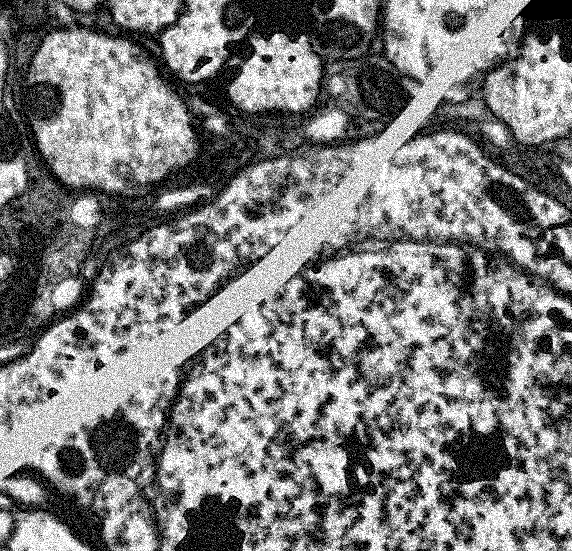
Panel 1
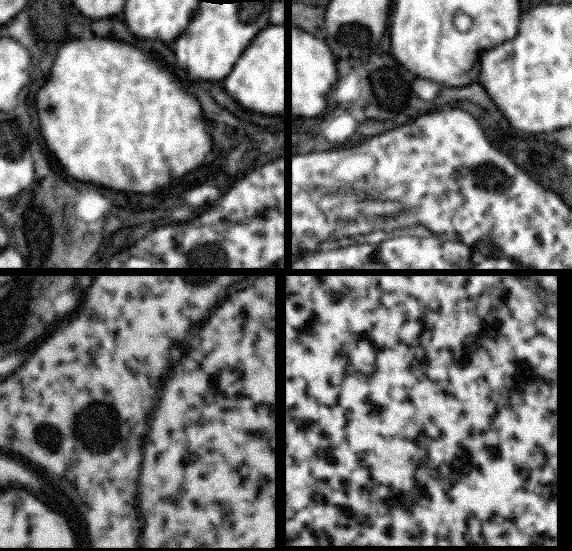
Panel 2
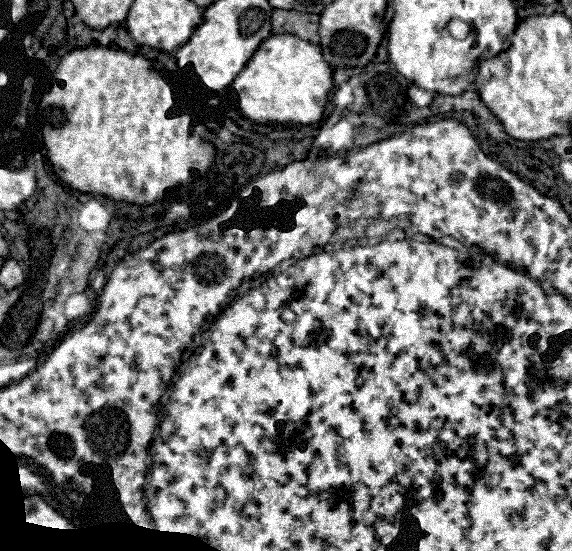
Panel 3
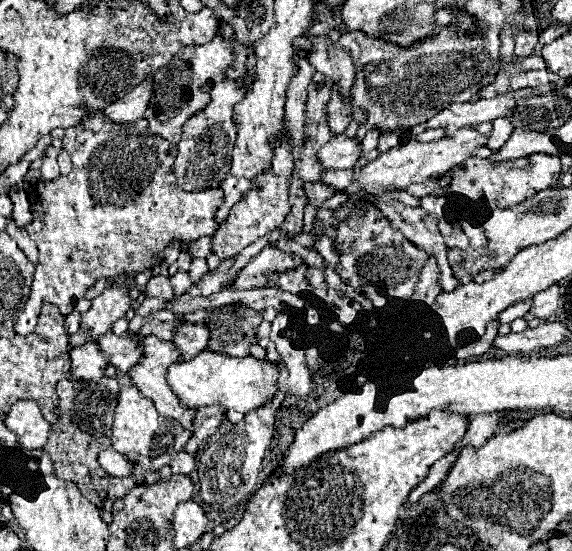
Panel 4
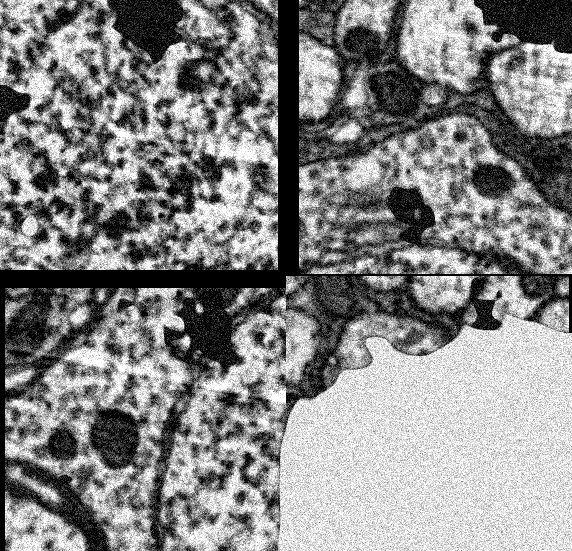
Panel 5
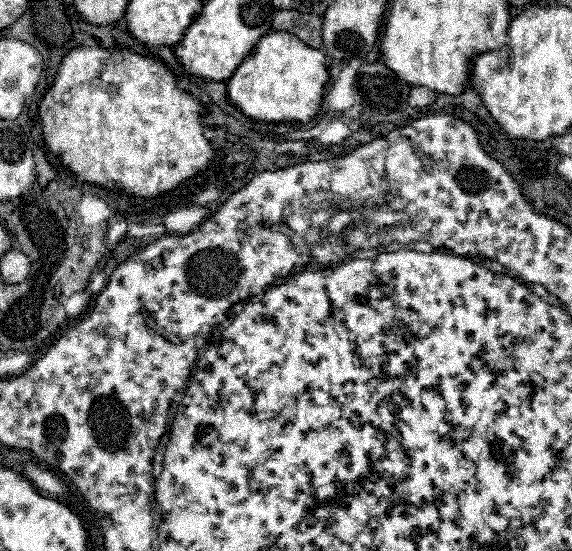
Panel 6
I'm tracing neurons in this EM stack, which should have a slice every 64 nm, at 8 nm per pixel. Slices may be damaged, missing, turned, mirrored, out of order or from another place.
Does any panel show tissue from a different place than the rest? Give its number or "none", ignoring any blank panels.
4

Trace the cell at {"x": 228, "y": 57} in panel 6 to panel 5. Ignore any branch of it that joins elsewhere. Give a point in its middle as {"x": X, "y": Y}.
{"x": 515, "y": 289}

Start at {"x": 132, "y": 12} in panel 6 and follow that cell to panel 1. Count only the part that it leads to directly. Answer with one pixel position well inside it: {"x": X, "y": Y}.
{"x": 145, "y": 0}

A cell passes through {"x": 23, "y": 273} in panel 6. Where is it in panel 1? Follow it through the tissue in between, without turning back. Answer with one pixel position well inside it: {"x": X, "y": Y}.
{"x": 2, "y": 268}

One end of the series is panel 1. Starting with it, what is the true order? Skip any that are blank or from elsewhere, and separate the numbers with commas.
1, 3, 2, 5, 6

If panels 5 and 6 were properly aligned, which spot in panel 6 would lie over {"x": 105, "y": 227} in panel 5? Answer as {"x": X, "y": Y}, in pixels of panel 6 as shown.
{"x": 400, "y": 509}

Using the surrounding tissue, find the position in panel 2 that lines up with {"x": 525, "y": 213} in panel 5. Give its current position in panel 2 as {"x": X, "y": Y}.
{"x": 517, "y": 208}

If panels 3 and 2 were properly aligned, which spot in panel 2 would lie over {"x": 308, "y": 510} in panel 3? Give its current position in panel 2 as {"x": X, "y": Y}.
{"x": 293, "y": 504}

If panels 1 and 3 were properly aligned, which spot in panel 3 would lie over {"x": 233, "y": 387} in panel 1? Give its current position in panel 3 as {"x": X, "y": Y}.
{"x": 224, "y": 377}

